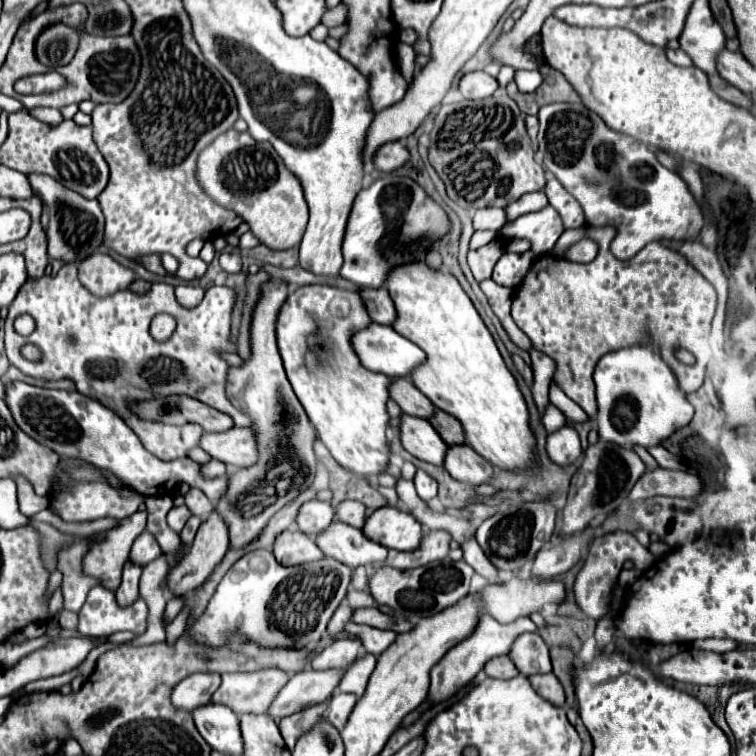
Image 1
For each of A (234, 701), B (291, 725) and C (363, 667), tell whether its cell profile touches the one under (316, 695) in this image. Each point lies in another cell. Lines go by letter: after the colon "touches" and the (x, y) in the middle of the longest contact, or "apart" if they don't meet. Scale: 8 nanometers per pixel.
A: touches (276, 694)
B: touches (302, 708)
C: touches (339, 681)

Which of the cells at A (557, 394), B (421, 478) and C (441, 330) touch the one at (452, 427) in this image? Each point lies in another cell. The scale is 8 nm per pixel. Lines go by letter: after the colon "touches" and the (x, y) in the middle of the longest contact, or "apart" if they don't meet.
A: apart
B: apart
C: touches (456, 419)

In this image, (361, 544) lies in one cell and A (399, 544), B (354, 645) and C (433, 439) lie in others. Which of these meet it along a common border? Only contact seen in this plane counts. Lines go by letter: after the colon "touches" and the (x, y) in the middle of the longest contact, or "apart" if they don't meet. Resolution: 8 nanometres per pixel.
A: touches (374, 540)
B: apart
C: apart

